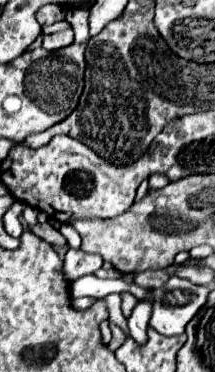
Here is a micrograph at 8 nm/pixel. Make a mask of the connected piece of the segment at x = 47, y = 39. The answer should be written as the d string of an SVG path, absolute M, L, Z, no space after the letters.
M63 30L63 32L43 36L43 48L49 50L49 52L71 46L71 44L73 44L73 30Z

